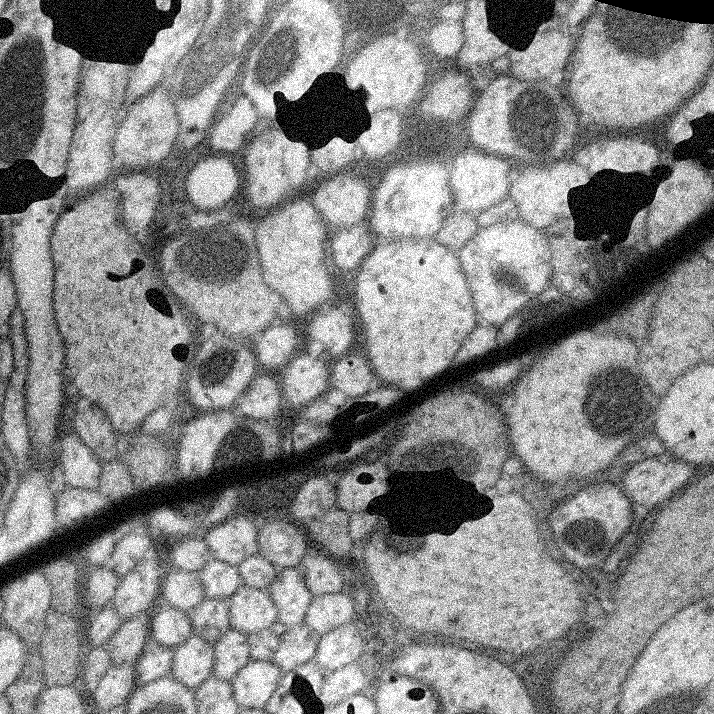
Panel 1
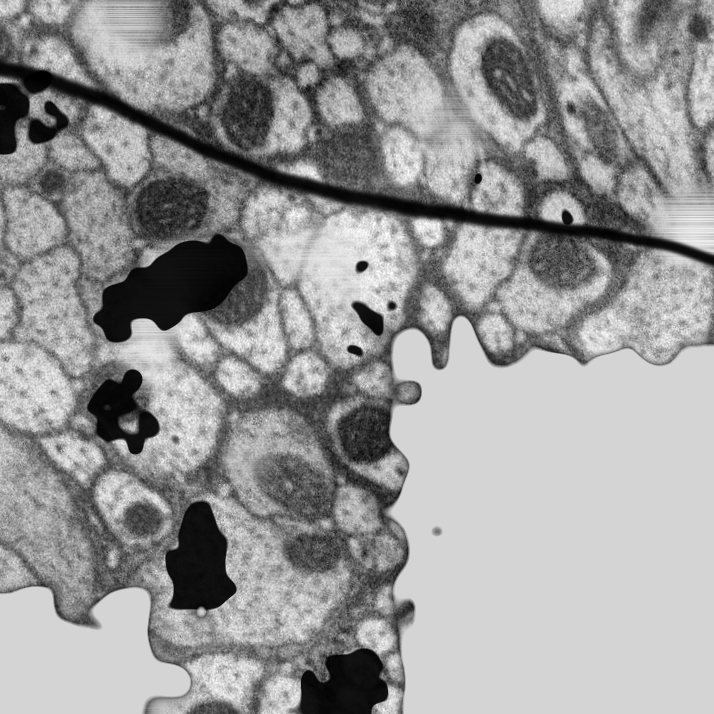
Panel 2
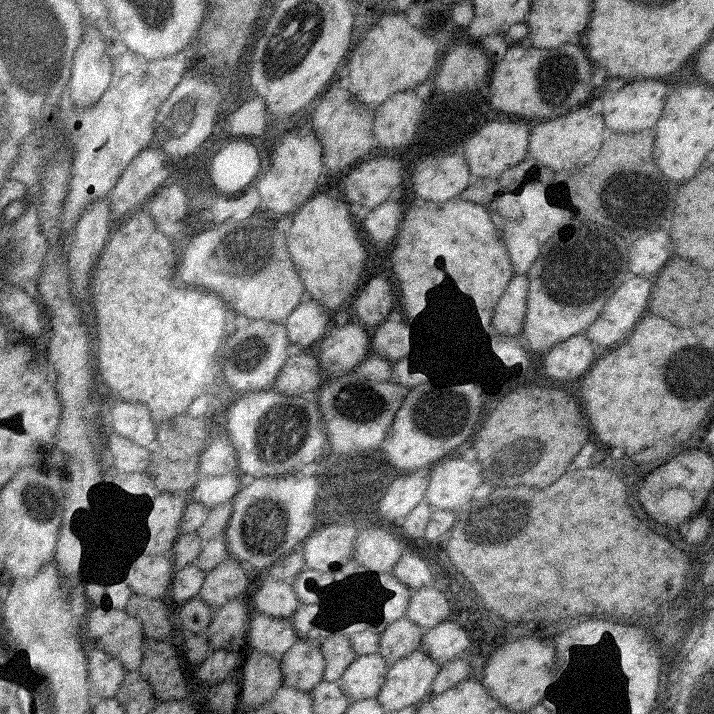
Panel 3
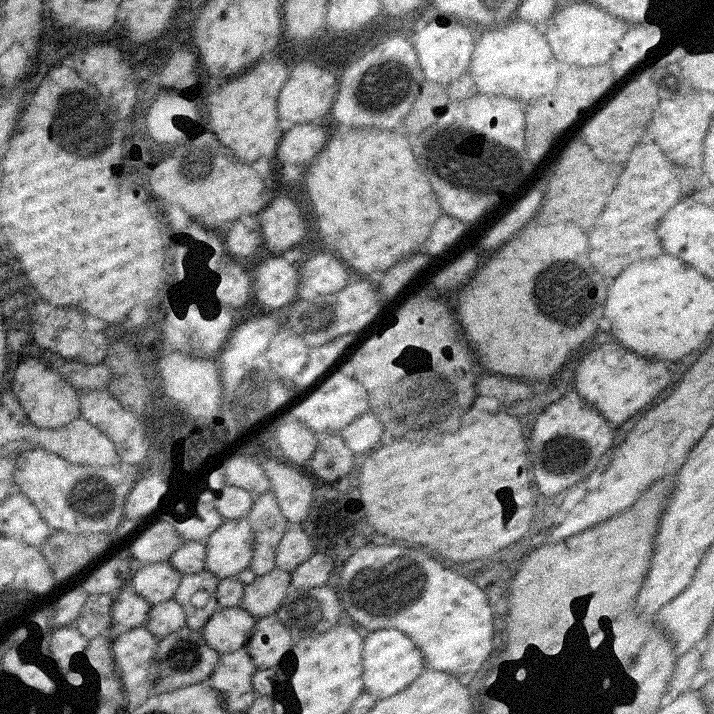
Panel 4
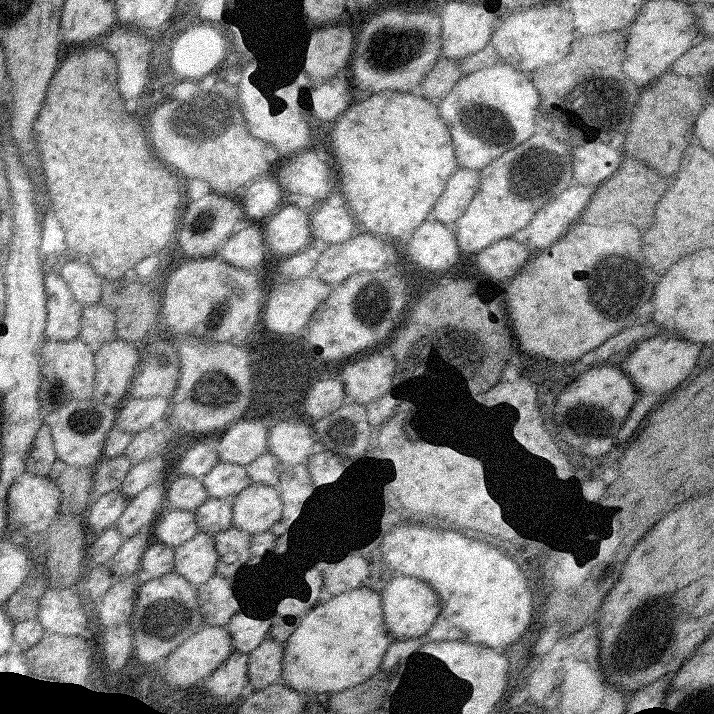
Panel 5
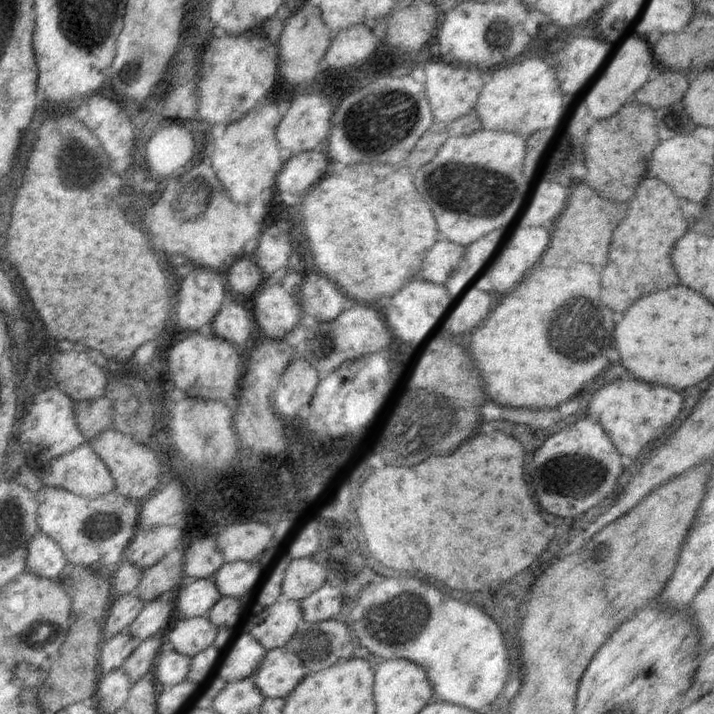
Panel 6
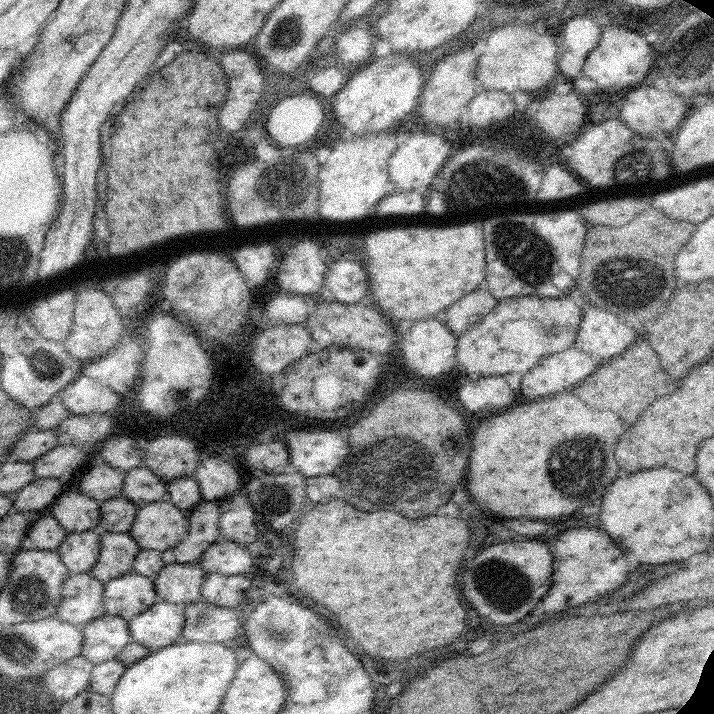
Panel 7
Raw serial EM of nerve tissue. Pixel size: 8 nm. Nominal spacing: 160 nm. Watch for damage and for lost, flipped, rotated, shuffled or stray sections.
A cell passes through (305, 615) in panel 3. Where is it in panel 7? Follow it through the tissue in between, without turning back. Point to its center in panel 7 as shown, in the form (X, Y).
(117, 516)

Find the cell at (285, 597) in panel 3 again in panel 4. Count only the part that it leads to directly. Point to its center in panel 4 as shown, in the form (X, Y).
(151, 544)

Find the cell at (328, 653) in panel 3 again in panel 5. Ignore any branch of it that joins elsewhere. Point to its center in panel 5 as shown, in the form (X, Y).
(233, 551)

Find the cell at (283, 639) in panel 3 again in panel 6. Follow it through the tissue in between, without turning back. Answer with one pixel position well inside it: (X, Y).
(192, 637)

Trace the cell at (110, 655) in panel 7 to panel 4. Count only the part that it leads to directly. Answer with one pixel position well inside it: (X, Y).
(234, 678)

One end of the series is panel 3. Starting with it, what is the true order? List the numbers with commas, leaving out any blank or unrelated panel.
3, 2, 1, 5, 7, 6, 4

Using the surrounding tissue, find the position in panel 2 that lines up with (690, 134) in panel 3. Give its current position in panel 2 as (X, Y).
(113, 148)

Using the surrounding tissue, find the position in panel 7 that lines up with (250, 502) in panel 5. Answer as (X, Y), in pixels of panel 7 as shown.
(164, 522)

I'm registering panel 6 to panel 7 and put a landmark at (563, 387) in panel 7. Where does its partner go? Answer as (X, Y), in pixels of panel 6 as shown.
(538, 272)

